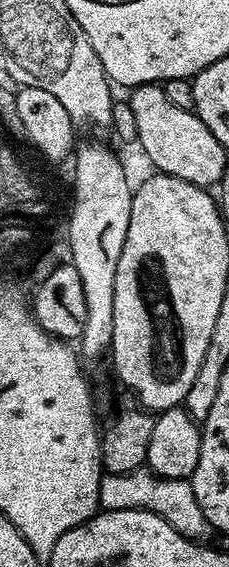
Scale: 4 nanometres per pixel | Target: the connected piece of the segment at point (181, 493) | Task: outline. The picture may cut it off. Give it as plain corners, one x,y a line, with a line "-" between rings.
151,470
127,472
126,474
104,474
100,478
100,508
104,510
126,510
141,508
147,512
158,514
178,534
187,540
199,541
210,532
206,514
202,514
202,506
198,506
198,498
194,498
194,490
188,480
171,480
162,478

